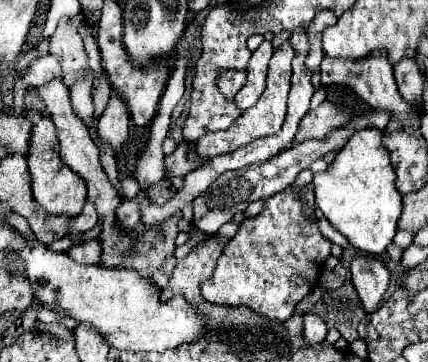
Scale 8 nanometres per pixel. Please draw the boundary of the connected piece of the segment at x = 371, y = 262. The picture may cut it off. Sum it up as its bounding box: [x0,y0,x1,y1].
[350,255,390,311]

